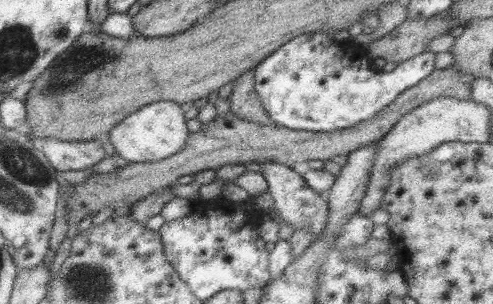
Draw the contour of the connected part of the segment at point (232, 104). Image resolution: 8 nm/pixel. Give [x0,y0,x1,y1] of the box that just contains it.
[227,69,275,125]

